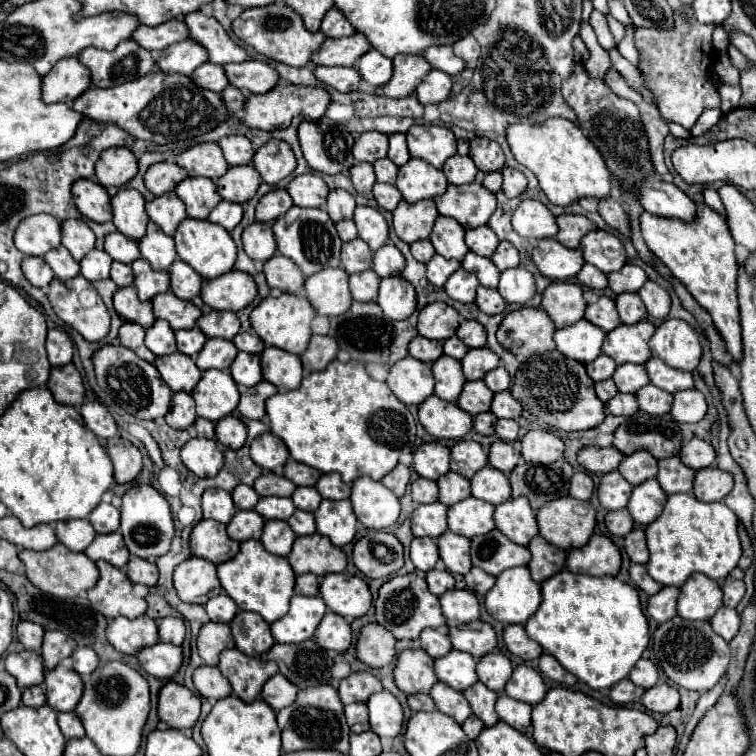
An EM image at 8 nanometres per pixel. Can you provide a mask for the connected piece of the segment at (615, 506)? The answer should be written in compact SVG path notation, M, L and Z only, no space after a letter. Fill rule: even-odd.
M614 470L614 472L608 472L602 476L600 486L598 486L598 500L610 512L620 510L620 508L626 508L632 490L634 490L634 486L630 486L622 478L622 474L618 470Z

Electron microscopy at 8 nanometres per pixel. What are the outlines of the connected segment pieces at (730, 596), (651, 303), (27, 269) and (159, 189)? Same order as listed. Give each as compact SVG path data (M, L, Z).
M726 578L722 582L722 592L724 592L724 606L728 608L736 608L738 602L742 600L746 586L742 580L734 580L734 578Z
M648 280L638 290L638 294L644 300L646 310L648 310L650 316L654 316L654 318L666 318L668 316L668 312L670 312L670 294L660 284Z
M24 256L22 272L32 282L32 286L36 286L36 288L46 288L54 278L54 272L44 262L44 258L34 258L34 256Z
M158 162L148 168L144 176L144 184L154 196L162 196L174 190L176 184L182 182L186 176L188 176L186 170L182 170L176 162Z

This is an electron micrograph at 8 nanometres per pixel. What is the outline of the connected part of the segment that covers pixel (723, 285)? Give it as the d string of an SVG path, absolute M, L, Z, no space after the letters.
M698 204L698 214L692 222L682 222L678 218L662 218L650 212L640 214L642 238L648 248L670 268L670 272L686 286L686 290L700 302L704 310L710 312L714 326L728 344L730 354L736 362L742 358L742 338L740 338L740 310L738 310L738 260L734 256L734 240L726 218L712 210L708 204Z

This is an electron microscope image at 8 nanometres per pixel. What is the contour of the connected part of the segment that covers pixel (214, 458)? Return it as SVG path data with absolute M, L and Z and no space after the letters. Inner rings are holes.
M192 438L182 446L182 462L198 478L216 476L224 466L224 454L218 448L216 440Z

